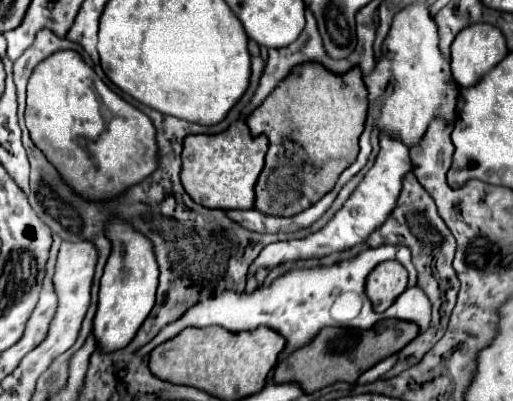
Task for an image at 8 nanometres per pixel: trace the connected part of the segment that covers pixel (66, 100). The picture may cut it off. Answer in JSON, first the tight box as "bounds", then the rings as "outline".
{"bounds":[26,51,158,201],"outline":[[[56,51],[36,65],[28,79],[26,97],[26,127],[32,143],[56,167],[62,181],[86,201],[110,201],[120,197],[130,187],[144,181],[158,169],[156,129],[148,115],[118,97],[98,75],[82,61],[76,51]]]}

